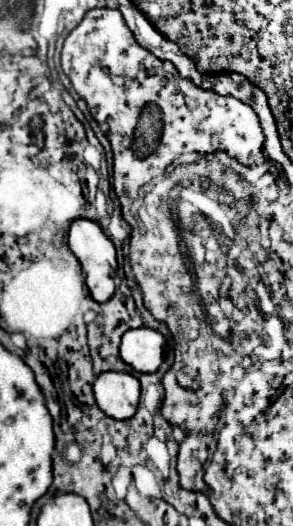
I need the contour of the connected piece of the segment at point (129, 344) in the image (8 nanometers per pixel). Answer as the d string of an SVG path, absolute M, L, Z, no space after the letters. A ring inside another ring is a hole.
M149 327L129 329L121 337L121 359L137 373L155 373L163 363L165 337Z

